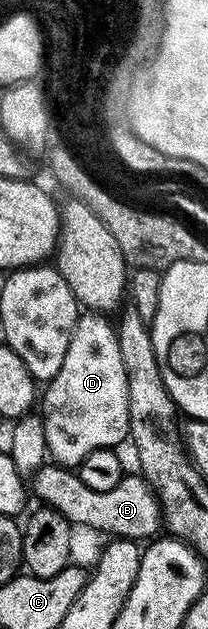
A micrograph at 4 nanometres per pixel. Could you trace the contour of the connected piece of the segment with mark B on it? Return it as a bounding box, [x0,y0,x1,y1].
[32,462,163,542]

